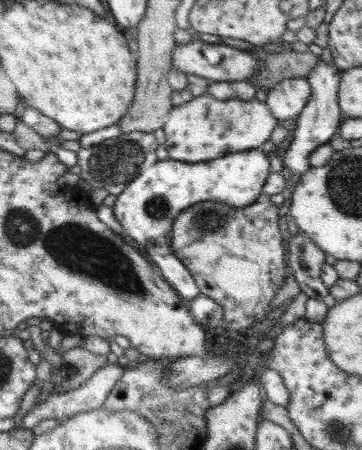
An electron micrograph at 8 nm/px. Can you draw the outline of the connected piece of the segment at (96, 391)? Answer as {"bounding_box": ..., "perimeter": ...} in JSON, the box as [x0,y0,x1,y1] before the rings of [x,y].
{"bounding_box":[20,362,124,431],"perimeter":[[[107,362],[106,365],[102,365],[98,371],[95,371],[94,375],[80,387],[70,391],[50,392],[50,396],[46,397],[44,401],[38,402],[36,406],[33,406],[30,411],[24,415],[24,418],[20,421],[20,428],[31,431],[34,427],[38,426],[40,422],[46,419],[61,421],[64,418],[74,416],[74,414],[78,412],[94,411],[94,409],[102,407],[104,400],[108,397],[112,388],[114,388],[120,376],[122,376],[123,370],[124,368],[118,363]]]}

